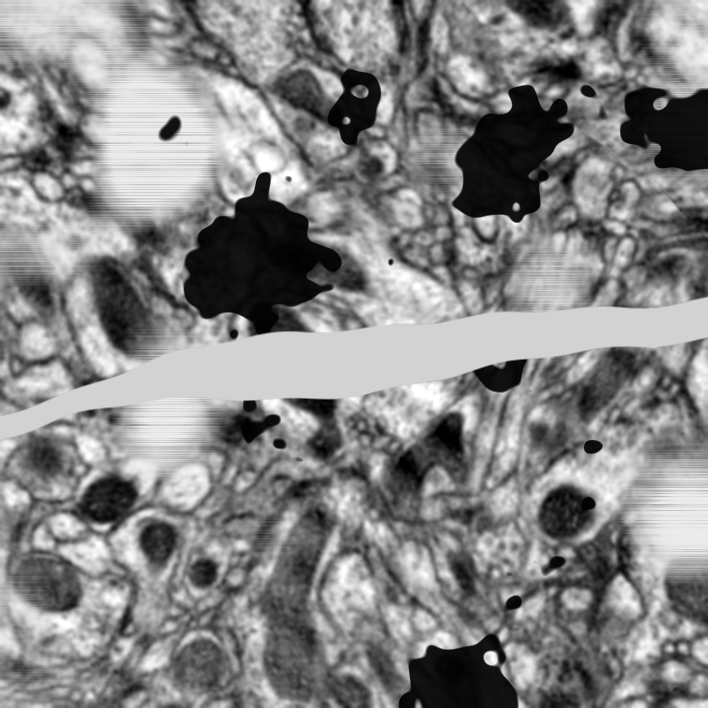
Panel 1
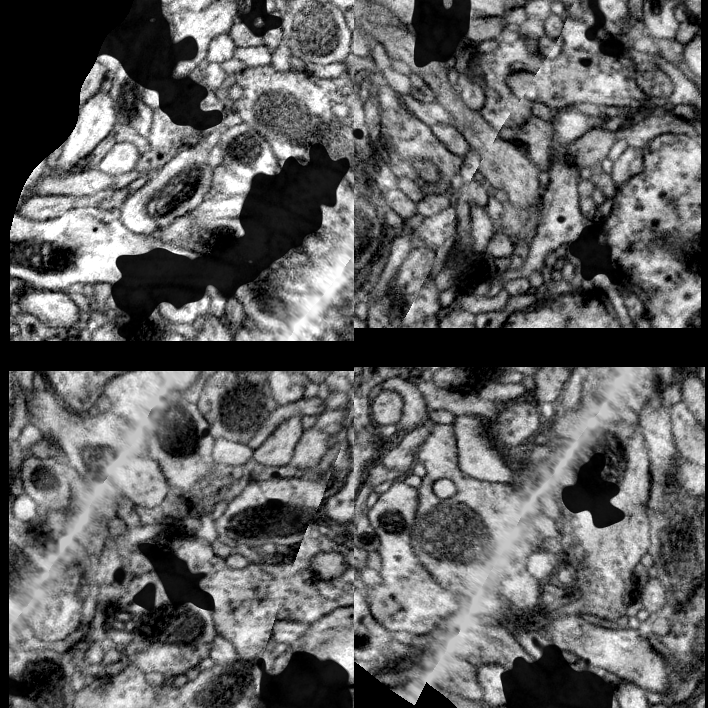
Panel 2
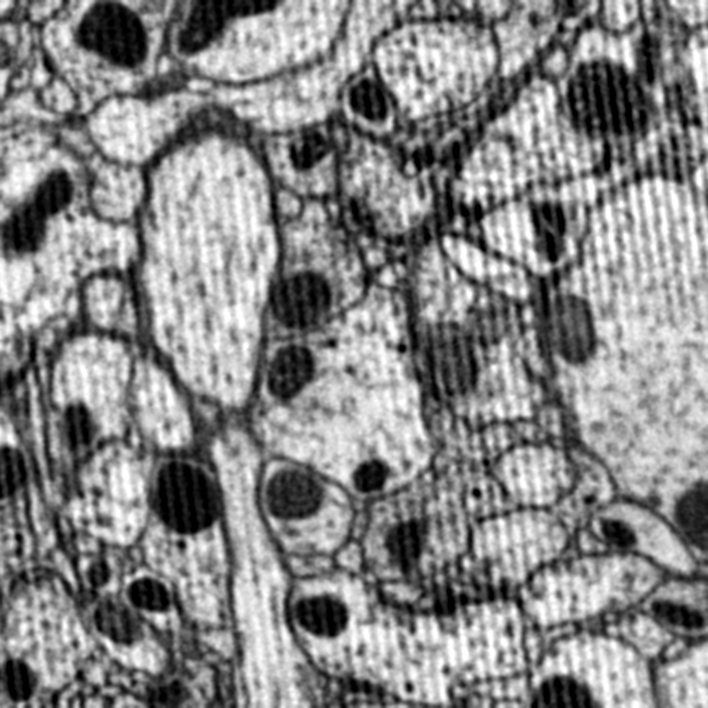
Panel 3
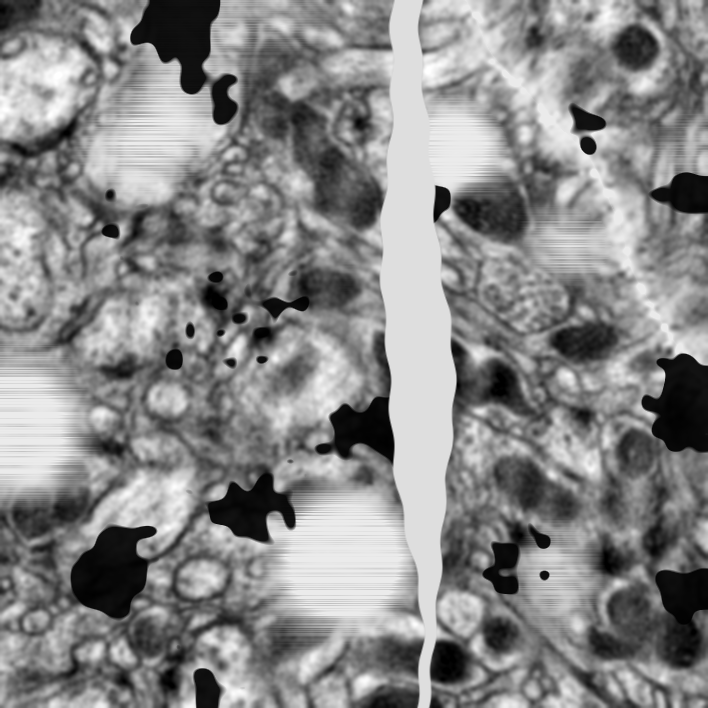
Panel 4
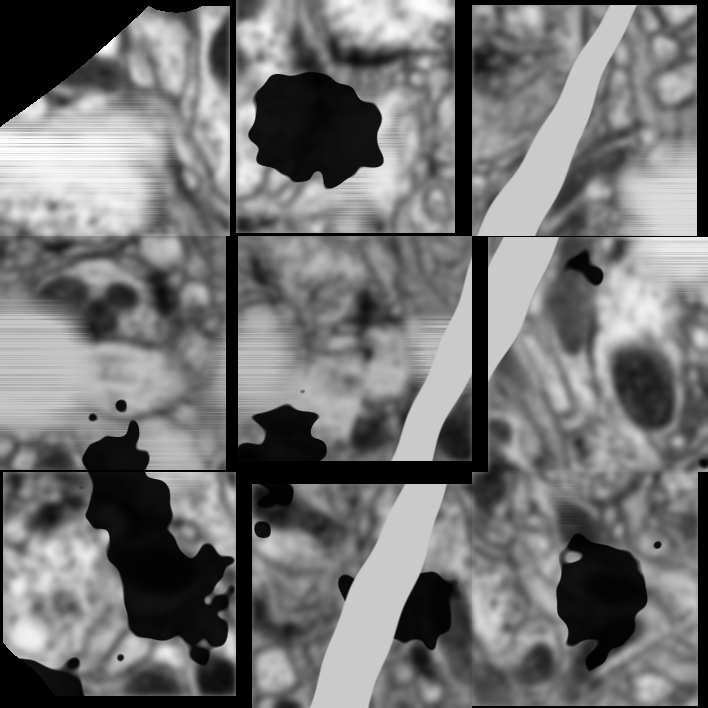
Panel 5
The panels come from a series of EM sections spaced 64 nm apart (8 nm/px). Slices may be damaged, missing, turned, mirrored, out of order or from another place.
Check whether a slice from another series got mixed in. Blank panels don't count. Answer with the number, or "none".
3

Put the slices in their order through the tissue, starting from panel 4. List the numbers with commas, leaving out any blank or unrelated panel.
4, 5, 2, 1

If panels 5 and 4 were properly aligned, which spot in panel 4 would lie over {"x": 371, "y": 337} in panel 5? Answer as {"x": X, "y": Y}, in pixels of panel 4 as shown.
{"x": 253, "y": 319}

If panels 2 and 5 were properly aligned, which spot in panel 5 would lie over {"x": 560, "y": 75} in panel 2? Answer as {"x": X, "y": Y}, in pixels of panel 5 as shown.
{"x": 328, "y": 265}

